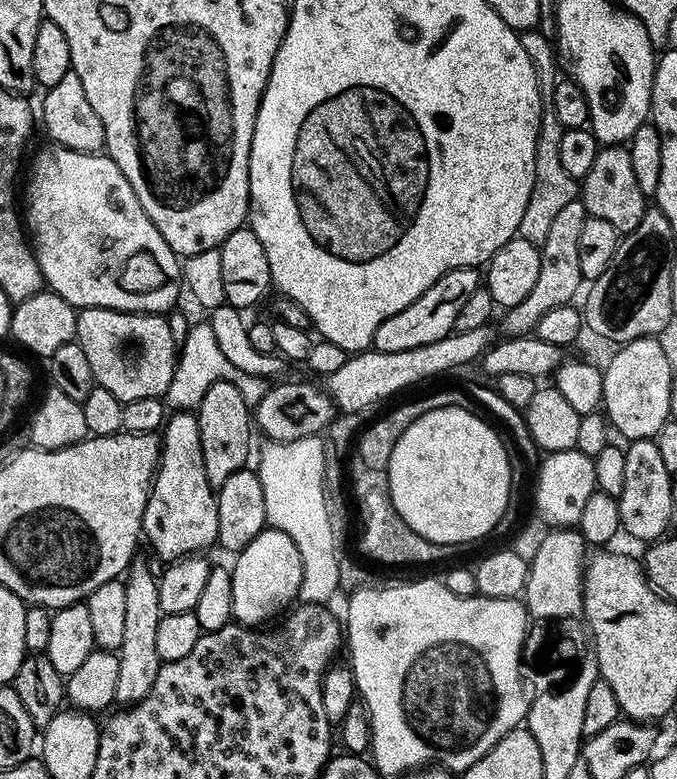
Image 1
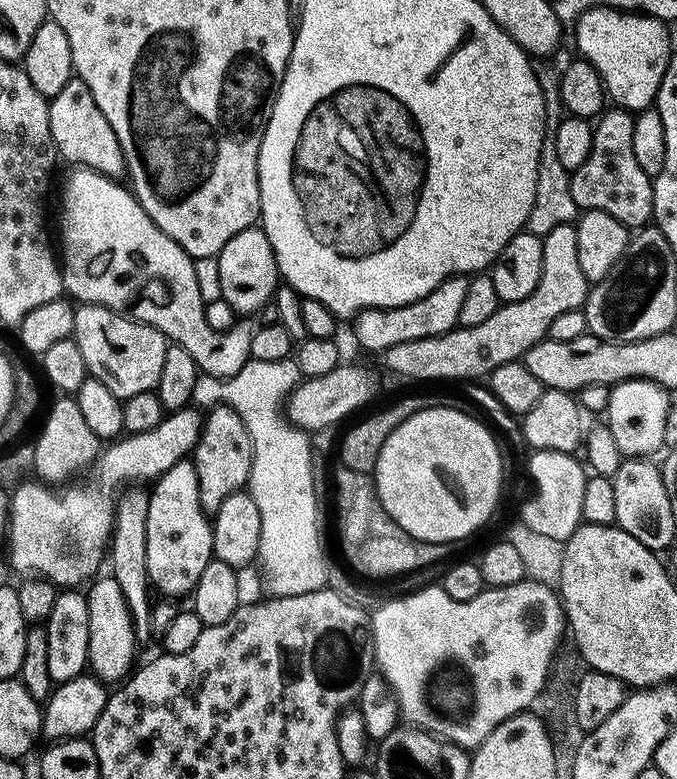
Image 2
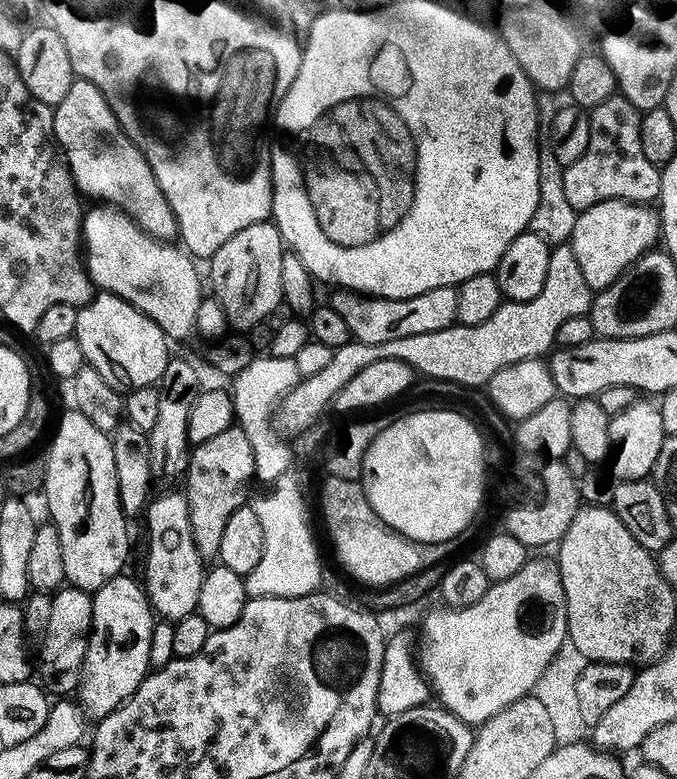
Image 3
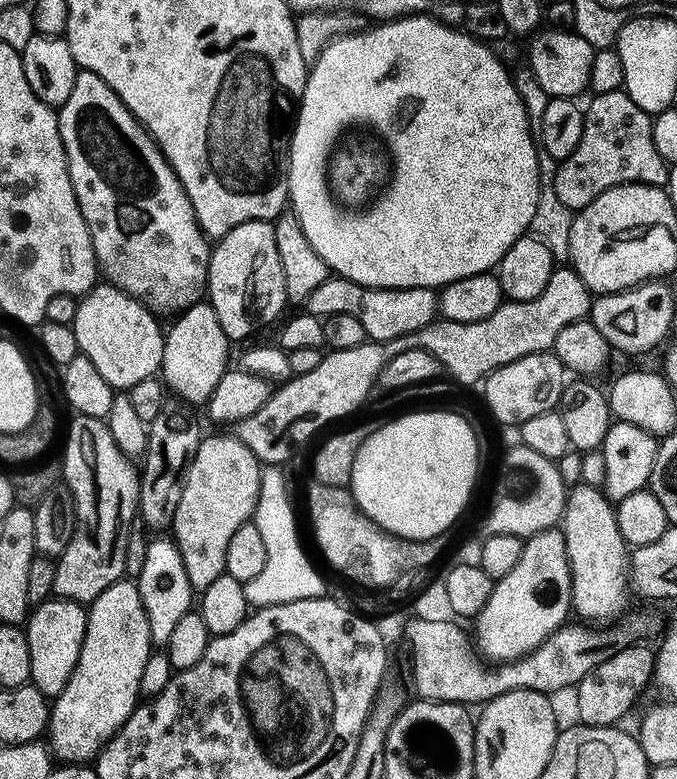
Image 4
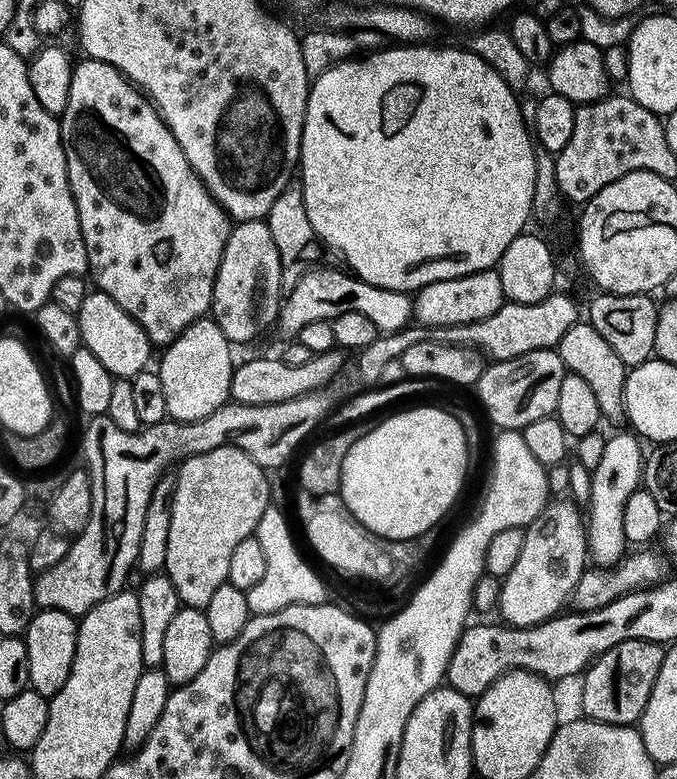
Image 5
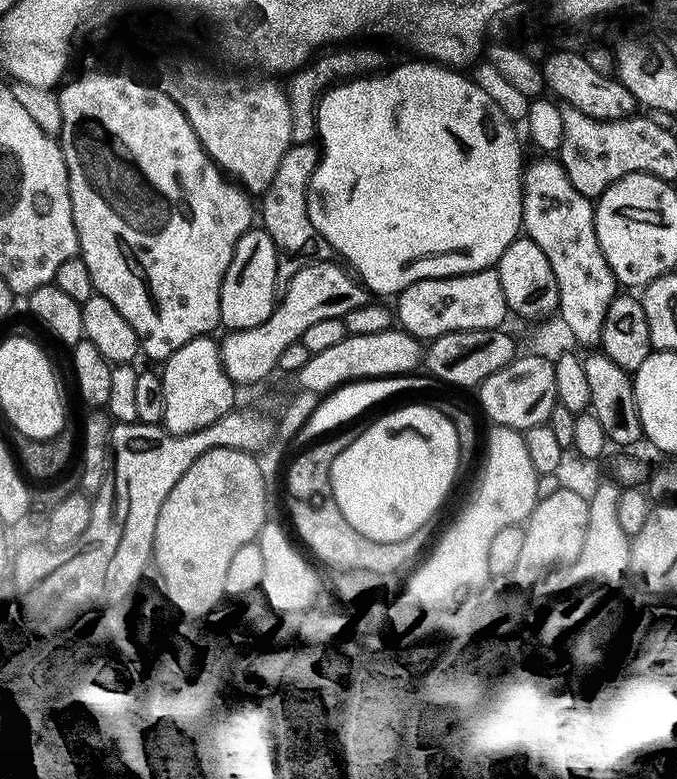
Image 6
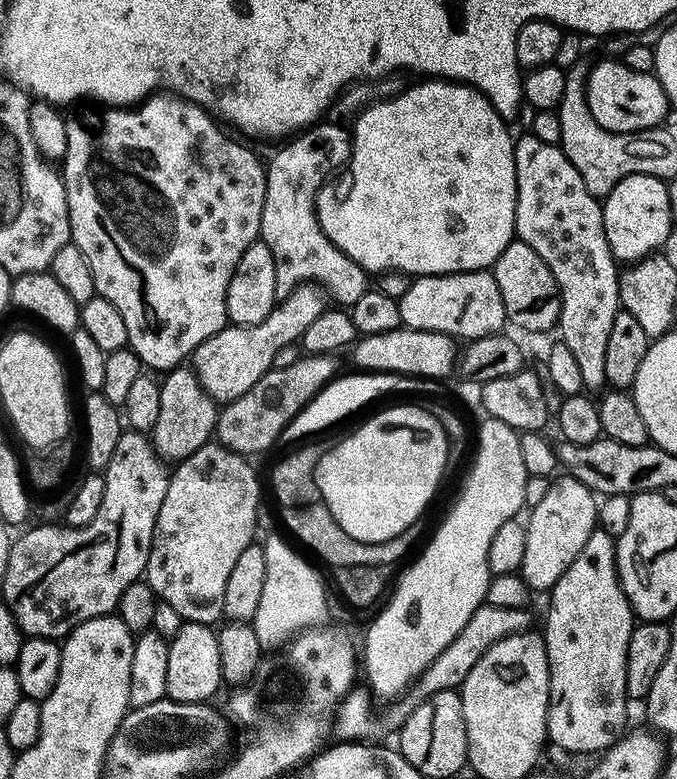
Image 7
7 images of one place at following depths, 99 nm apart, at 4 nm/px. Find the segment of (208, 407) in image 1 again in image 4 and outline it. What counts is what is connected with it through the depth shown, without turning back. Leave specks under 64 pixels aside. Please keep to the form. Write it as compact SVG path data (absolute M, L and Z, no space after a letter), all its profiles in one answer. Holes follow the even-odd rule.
M205 435L201 439L170 527L182 554L182 566L186 566L186 578L190 578L190 586L197 593L204 592L210 582L225 575L226 546L230 546L234 530L256 515L261 471L261 461L235 435Z

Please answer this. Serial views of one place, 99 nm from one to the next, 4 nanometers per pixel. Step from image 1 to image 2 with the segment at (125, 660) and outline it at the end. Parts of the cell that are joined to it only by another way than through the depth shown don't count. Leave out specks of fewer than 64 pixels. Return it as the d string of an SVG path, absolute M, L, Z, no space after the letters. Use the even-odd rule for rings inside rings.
M128 486L119 493L116 500L116 518L112 523L112 539L106 553L106 564L114 582L122 589L122 596L126 598L126 606L132 615L132 625L136 631L137 641L151 641L152 634L152 606L154 603L154 589L148 582L146 570L146 518L150 510L150 492L144 486Z

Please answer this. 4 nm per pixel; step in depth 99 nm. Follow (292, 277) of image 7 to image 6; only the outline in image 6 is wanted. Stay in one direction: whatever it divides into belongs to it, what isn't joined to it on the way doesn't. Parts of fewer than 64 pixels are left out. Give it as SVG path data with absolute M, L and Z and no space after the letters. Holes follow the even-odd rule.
M315 143L295 144L286 150L282 162L278 166L278 174L274 174L274 182L262 194L264 205L259 205L258 216L262 219L262 227L274 238L276 255L278 256L277 281L287 282L304 264L314 260L329 259L330 249L320 231L312 225L308 213L308 193L312 186L312 175L320 165L320 150Z

